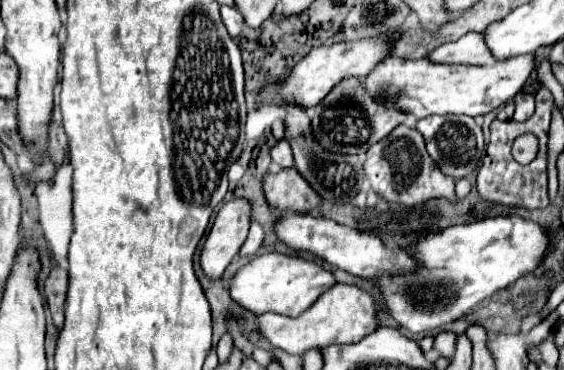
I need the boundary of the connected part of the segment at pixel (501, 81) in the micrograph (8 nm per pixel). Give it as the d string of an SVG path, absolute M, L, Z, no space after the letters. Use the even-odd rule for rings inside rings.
M467 33L453 43L443 43L431 51L429 59L401 59L391 57L377 65L367 77L365 85L371 95L385 97L393 101L399 109L413 113L423 119L433 113L463 113L463 115L485 115L503 107L511 101L527 83L529 75L535 71L535 53L527 53L513 59L497 60L489 51L483 33ZM435 61L435 63L433 63ZM443 63L463 63L463 65L443 65Z

